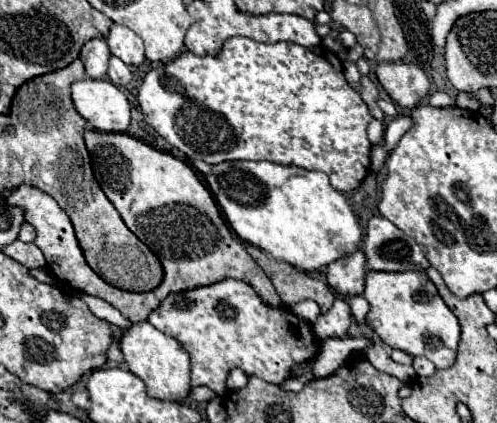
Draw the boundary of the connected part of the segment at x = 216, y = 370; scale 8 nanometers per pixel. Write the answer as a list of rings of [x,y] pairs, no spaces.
[[[223,279],[221,283],[213,283],[213,285],[205,285],[205,287],[181,291],[181,293],[171,293],[171,295],[149,315],[147,321],[149,321],[155,329],[159,329],[161,333],[177,339],[177,341],[185,347],[185,351],[187,351],[189,357],[191,357],[191,385],[193,385],[193,387],[195,387],[195,385],[205,385],[205,387],[213,389],[215,393],[219,393],[219,395],[225,393],[225,379],[227,379],[227,373],[229,373],[233,367],[239,367],[239,369],[243,369],[243,371],[249,373],[249,375],[257,375],[259,379],[265,379],[267,383],[283,383],[283,381],[287,381],[287,379],[291,377],[291,371],[293,371],[295,365],[307,363],[307,361],[311,361],[311,359],[319,353],[319,339],[313,335],[309,321],[305,321],[305,319],[297,317],[295,313],[291,313],[289,307],[283,307],[283,309],[281,309],[281,307],[269,307],[269,305],[261,299],[261,295],[257,295],[257,291],[253,291],[253,285],[249,285],[249,283],[241,281],[241,279]]]

